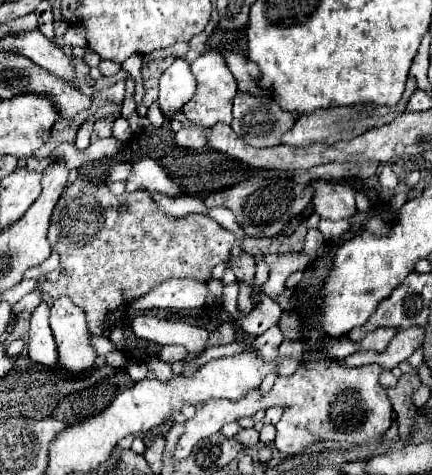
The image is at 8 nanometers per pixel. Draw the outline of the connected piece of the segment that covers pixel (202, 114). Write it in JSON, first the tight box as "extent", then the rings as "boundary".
{"extent":[183,50,237,128],"boundary":[[[207,50],[191,64],[191,70],[197,80],[197,90],[195,90],[195,96],[183,106],[183,114],[191,122],[197,122],[205,128],[211,128],[217,122],[231,124],[231,106],[233,106],[233,98],[237,94],[237,82],[233,78],[233,74],[229,72],[223,56],[217,50]]]}

